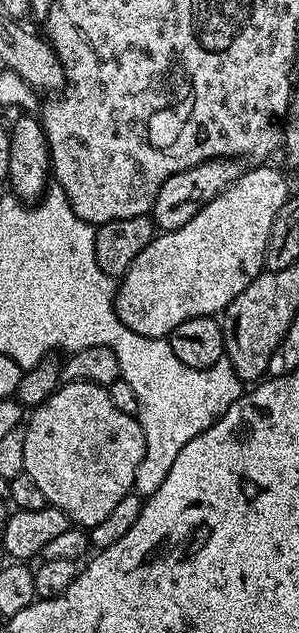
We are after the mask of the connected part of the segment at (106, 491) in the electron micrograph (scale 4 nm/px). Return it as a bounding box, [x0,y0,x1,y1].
[24,382,146,529]

